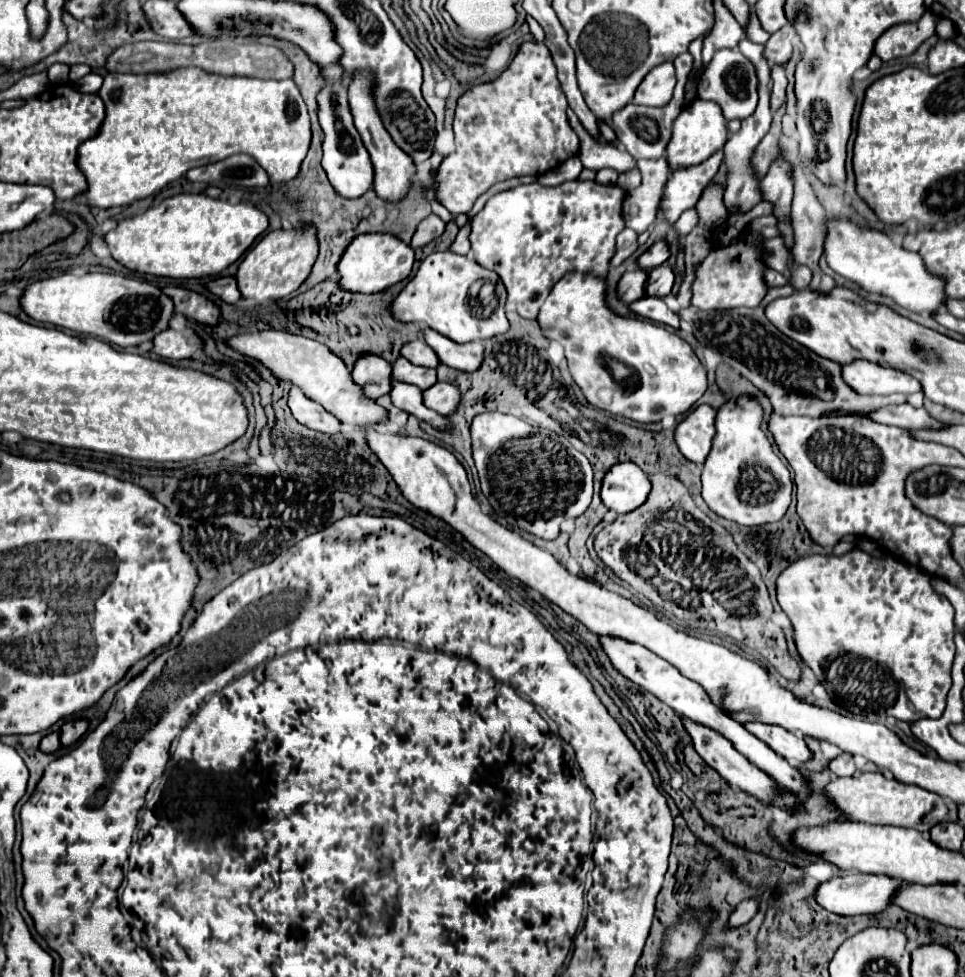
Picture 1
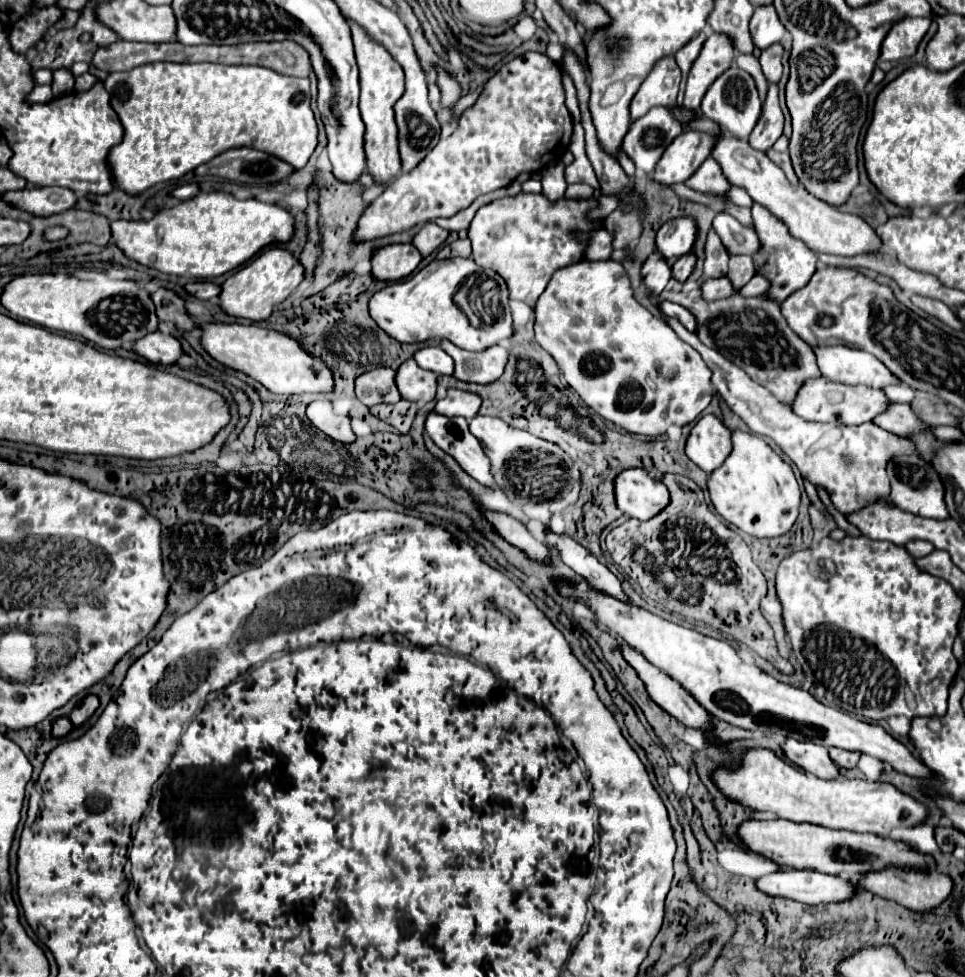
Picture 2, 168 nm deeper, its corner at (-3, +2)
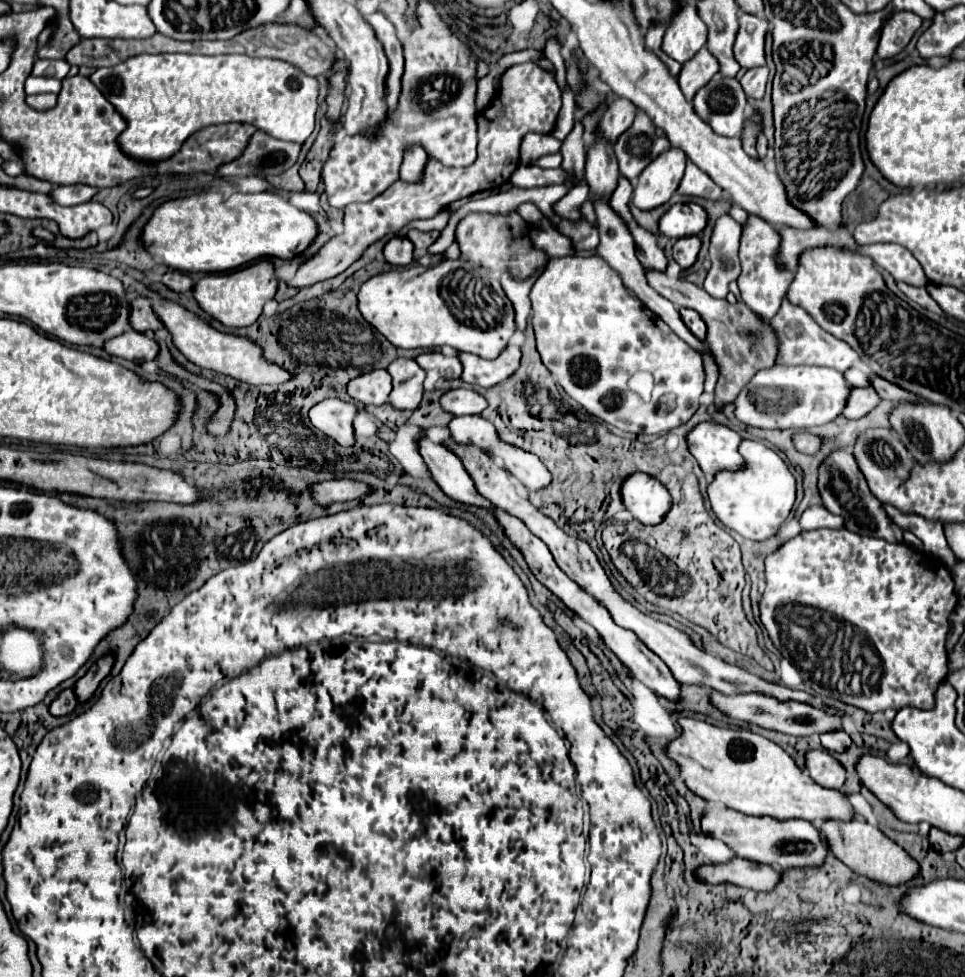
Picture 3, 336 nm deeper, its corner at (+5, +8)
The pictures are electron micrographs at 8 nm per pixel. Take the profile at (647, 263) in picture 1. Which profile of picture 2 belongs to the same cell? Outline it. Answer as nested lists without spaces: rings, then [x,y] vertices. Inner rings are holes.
[[[682,216],[682,218],[674,218],[670,222],[666,222],[656,236],[656,250],[664,256],[664,258],[672,258],[672,256],[682,256],[686,252],[690,252],[694,240],[698,234],[698,224],[694,218],[690,216]]]

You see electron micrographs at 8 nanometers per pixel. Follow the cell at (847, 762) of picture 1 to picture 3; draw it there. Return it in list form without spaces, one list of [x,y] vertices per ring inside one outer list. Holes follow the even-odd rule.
[[[844,730],[826,732],[826,734],[820,736],[820,742],[828,752],[846,752],[850,748],[850,744],[852,744],[850,736]]]

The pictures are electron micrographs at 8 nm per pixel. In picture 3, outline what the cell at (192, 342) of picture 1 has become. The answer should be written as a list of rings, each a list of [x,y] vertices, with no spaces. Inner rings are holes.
[[[134,328],[126,330],[126,334],[120,334],[118,338],[112,338],[104,344],[106,352],[124,360],[154,360],[160,352],[158,344],[152,344],[150,350],[144,350],[144,332],[138,332]]]

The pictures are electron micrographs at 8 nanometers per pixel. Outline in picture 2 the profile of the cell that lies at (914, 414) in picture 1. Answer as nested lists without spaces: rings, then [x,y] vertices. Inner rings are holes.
[[[820,376],[814,380],[806,380],[806,384],[802,384],[790,408],[794,410],[794,414],[810,422],[838,422],[844,426],[858,426],[870,422],[876,414],[884,412],[886,404],[888,398],[884,396],[882,390],[874,390],[866,386],[846,386]]]

